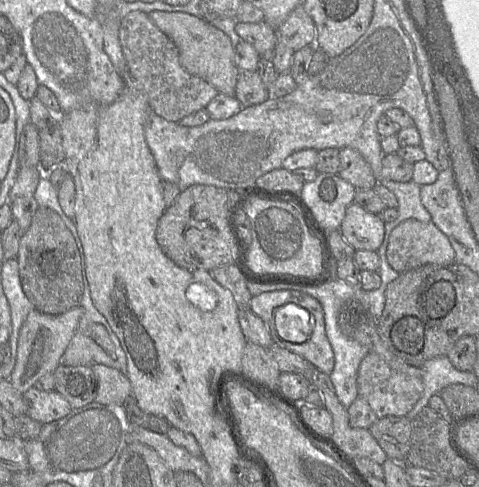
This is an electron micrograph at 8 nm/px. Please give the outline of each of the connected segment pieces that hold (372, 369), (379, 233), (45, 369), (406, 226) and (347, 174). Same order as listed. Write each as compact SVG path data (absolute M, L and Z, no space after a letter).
M368 352L360 363L357 374L358 397L367 401L378 418L407 416L423 394L422 376L410 376L392 370L376 353Z
M355 202L347 207L339 231L355 251L377 251L385 235L380 215L367 212Z
M81 306L74 307L60 315L46 314L37 309L28 314L19 333L16 364L9 378L15 389L24 393L30 387L34 387L38 379L47 373L54 372L75 335L83 315L84 309Z
M408 219L392 230L386 257L390 266L401 274L427 264L452 264L455 262L455 251L447 236L432 221L421 222L415 219Z
M343 148L339 152L340 166L338 175L352 184L357 190L373 189L376 179L369 164L362 155L352 149Z

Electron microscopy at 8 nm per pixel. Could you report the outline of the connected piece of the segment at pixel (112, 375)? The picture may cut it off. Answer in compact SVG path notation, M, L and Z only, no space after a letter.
M94 363L91 365L97 380L96 402L100 404L121 404L132 395L132 386L128 377L120 370Z

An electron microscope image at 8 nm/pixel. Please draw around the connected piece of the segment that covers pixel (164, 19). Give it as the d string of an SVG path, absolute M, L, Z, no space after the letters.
M152 11L147 14L152 23L176 46L179 63L188 73L200 77L219 93L233 96L240 69L235 62L235 46L228 35L202 16L184 12Z

